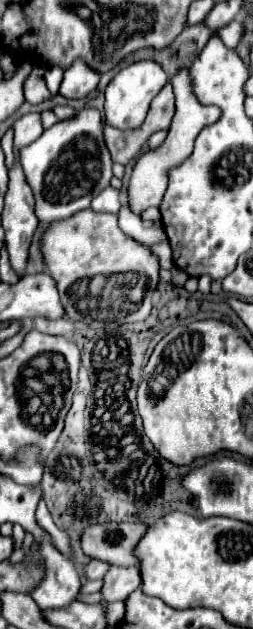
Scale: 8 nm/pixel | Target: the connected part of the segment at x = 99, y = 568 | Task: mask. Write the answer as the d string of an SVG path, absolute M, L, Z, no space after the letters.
M92 560L90 564L86 564L82 568L82 572L88 576L88 580L98 580L98 578L104 578L104 574L110 570L110 564L108 562L102 562L102 560Z

